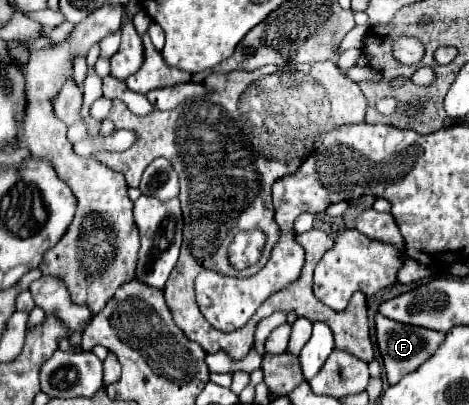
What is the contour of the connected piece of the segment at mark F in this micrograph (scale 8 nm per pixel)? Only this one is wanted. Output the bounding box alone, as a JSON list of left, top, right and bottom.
[375,314,445,384]

